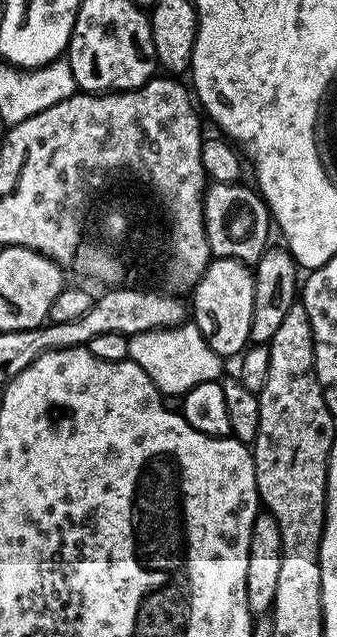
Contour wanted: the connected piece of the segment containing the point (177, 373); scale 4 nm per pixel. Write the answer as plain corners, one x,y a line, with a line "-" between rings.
180,322
175,326
153,328
152,331
133,335
131,341
136,344
134,350
142,353
146,362
150,362
152,372
159,369
158,356
166,355
167,364
175,366
169,373
167,372
164,382
157,386
157,391
161,397
183,397
184,393
189,392
194,386
207,380
217,379
221,375
219,373
220,364
222,364
221,356
208,345
198,326
193,322
187,322
187,324

